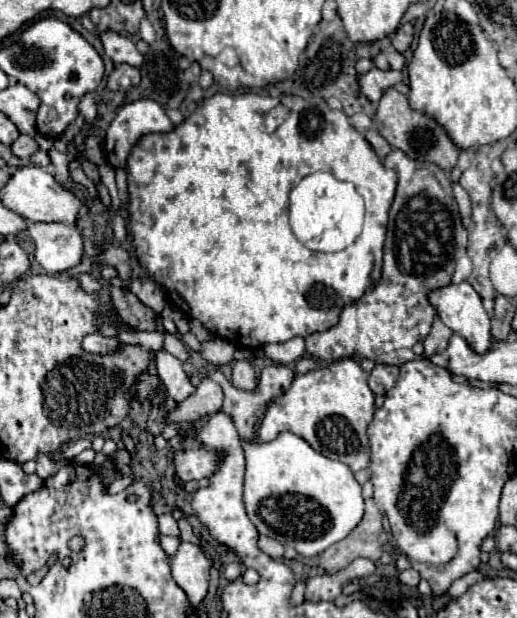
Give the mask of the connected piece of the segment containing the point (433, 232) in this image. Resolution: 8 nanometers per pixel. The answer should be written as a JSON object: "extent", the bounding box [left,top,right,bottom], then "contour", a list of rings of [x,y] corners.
{"extent":[305,150,467,366],"contour":[[[393,150],[383,164],[399,174],[395,202],[389,212],[383,274],[373,290],[345,306],[337,326],[311,334],[311,340],[305,338],[305,344],[311,342],[307,354],[325,362],[369,358],[377,364],[401,366],[413,360],[411,348],[425,340],[437,316],[429,294],[451,284],[457,258],[465,254],[467,230],[461,226],[449,176],[439,166],[417,162],[401,150]]]}

